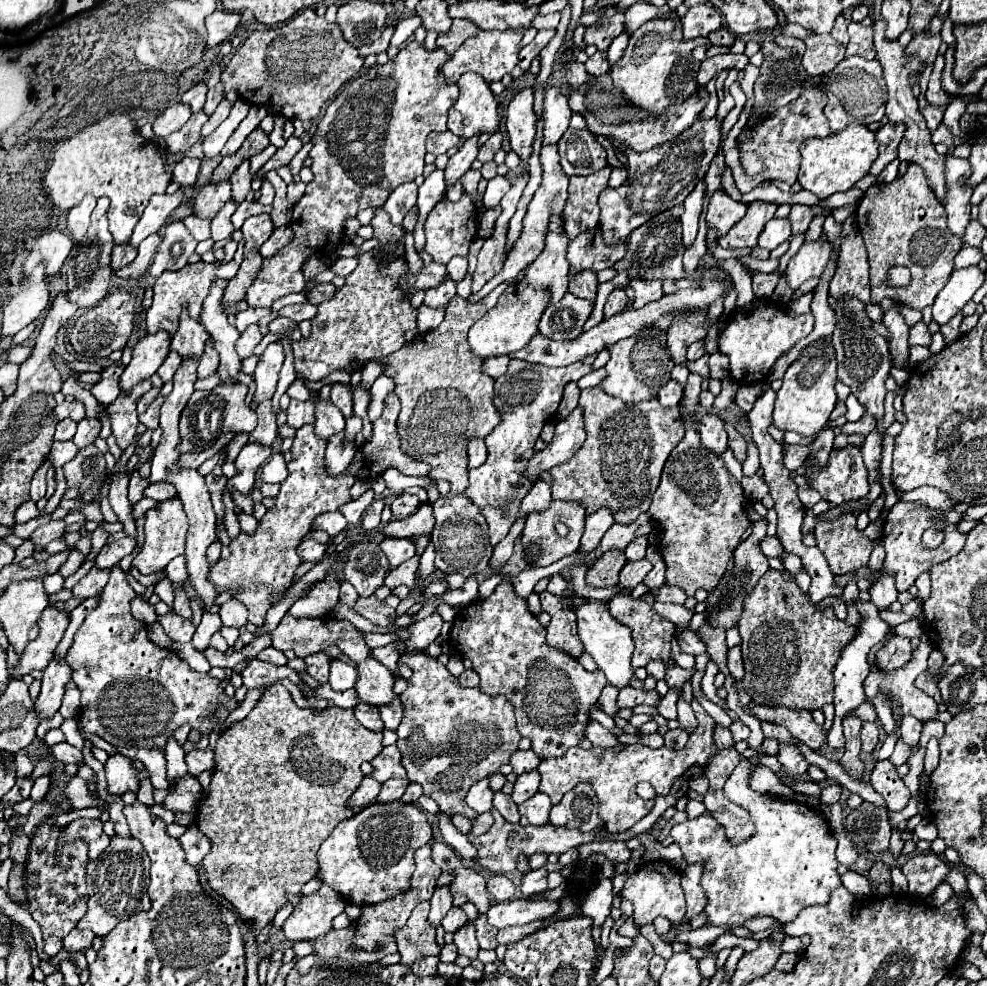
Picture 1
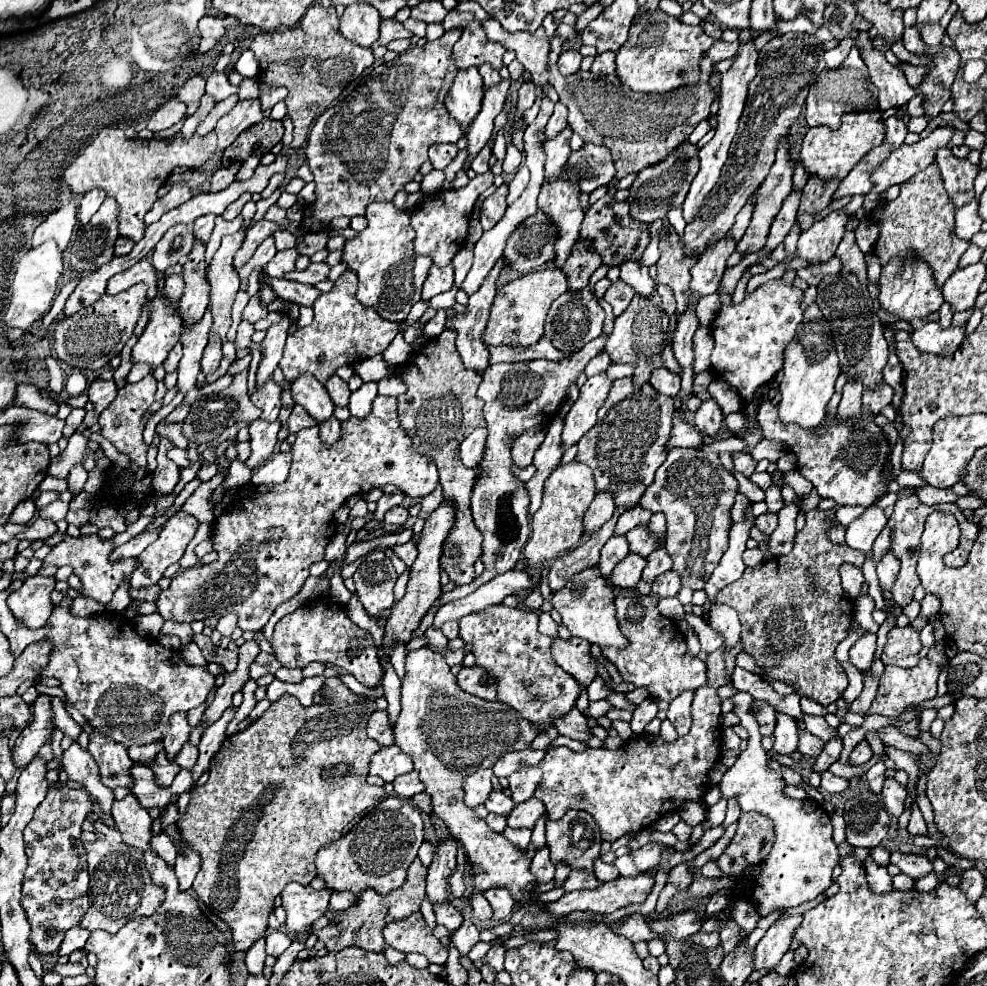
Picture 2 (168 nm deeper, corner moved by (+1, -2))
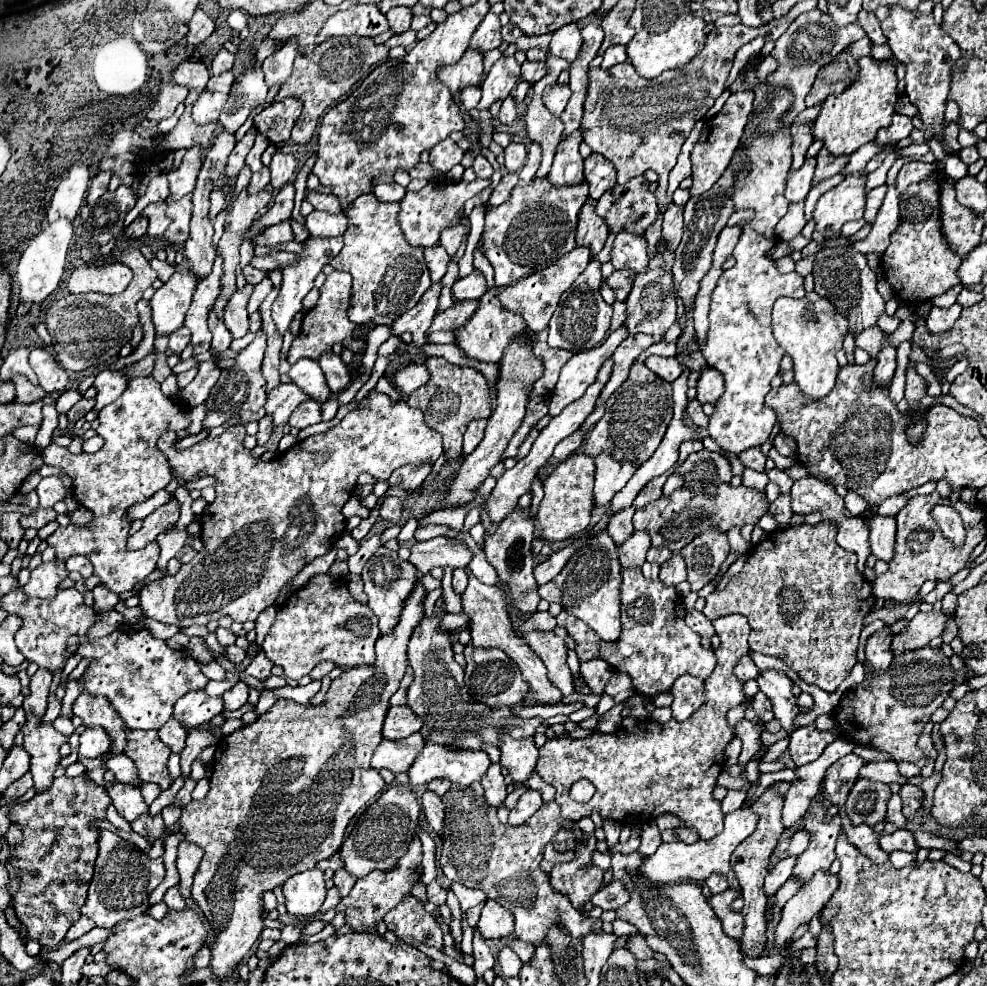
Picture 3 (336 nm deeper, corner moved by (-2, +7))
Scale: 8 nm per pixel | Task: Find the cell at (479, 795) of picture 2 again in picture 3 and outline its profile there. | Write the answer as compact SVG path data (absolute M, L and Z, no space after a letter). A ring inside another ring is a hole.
M425 744L415 764L409 768L409 782L413 786L425 786L435 778L447 778L455 784L469 786L483 778L483 772L491 766L489 756L483 750L447 748L441 744Z

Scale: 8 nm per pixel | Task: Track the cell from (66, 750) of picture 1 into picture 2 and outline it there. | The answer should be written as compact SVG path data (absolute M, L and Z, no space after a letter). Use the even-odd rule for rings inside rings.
M72 743L70 749L62 753L62 767L68 773L70 781L84 785L88 795L100 805L102 813L112 815L110 809L114 803L114 793L102 785L100 769L96 761L92 761L92 755L88 751L82 751L78 743Z

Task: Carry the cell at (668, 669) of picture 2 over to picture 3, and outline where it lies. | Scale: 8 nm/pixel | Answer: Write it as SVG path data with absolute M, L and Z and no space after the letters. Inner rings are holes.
M623 568L623 584L621 584L621 626L623 626L623 630L621 630L619 640L615 642L600 641L597 634L585 622L577 620L575 616L571 616L567 612L561 612L557 616L557 624L563 626L567 630L567 634L573 638L575 652L581 662L589 662L593 658L607 660L607 664L611 664L611 668L615 668L617 672L623 672L631 678L635 692L641 696L657 696L661 692L671 690L671 684L683 674L691 674L691 676L705 680L715 668L715 654L709 648L703 648L699 644L701 636L695 634L685 624L685 608L683 608L681 596L677 594L675 586L665 586L661 580L645 578L641 574L641 568Z

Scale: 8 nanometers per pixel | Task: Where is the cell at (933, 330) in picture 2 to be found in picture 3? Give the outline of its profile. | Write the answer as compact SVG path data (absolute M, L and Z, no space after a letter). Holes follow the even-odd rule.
M953 304L949 308L937 308L933 306L929 316L927 316L927 328L929 332L933 334L939 334L939 332L945 332L947 328L951 328L955 324L955 320L959 320L959 314L961 314L961 306L959 304Z

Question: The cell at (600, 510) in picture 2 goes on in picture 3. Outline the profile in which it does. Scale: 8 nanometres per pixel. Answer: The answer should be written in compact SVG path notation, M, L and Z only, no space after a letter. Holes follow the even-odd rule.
M611 454L595 456L595 504L605 506L629 482L637 464L633 460L617 460Z

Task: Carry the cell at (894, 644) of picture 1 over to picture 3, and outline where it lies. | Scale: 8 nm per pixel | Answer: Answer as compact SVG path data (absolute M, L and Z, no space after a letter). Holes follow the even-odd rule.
M943 610L939 612L929 612L929 614L923 614L919 612L911 622L909 622L909 628L899 632L895 638L893 638L893 652L895 656L907 652L907 650L913 650L913 648L923 648L927 646L935 636L941 636L943 630L945 630L945 624L949 620L949 616L953 614L947 614Z

